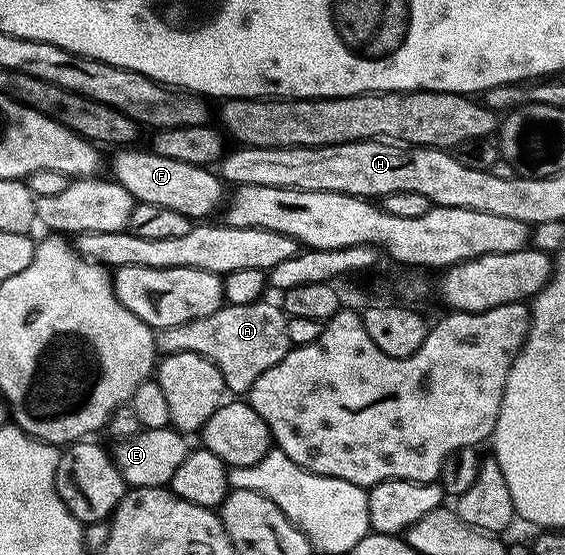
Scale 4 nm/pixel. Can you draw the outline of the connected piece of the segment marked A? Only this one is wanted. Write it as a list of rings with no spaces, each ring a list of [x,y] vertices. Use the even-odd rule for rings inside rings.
[[[234,299],[232,304],[223,306],[223,310],[215,310],[211,314],[183,318],[179,322],[154,323],[151,327],[152,353],[157,362],[165,360],[168,356],[188,354],[200,356],[207,361],[219,374],[222,389],[229,394],[252,393],[257,379],[267,371],[272,364],[283,358],[287,341],[285,336],[286,313],[281,313],[282,305],[273,304],[272,299],[260,300],[259,302],[247,302],[246,300]]]

